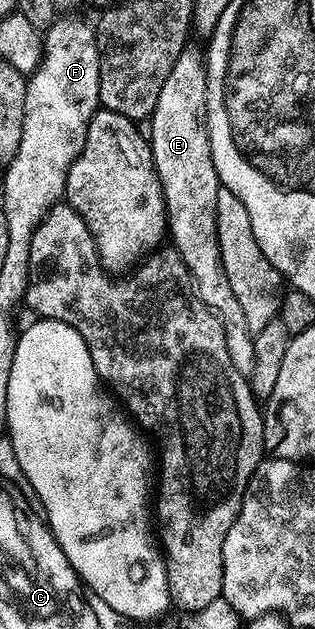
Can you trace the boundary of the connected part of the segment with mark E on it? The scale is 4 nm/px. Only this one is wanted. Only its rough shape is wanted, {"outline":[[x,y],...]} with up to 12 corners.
{"outline":[[192,42],[150,117],[181,258],[220,276],[208,65]]}

